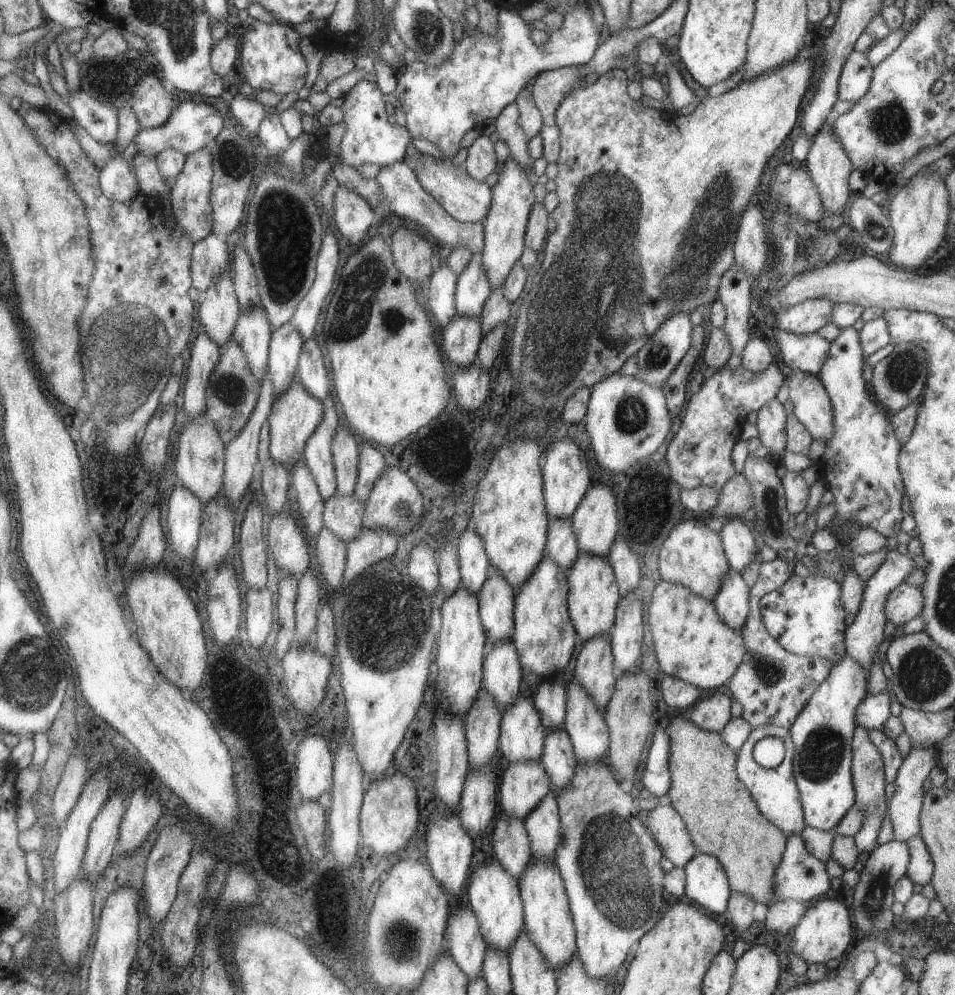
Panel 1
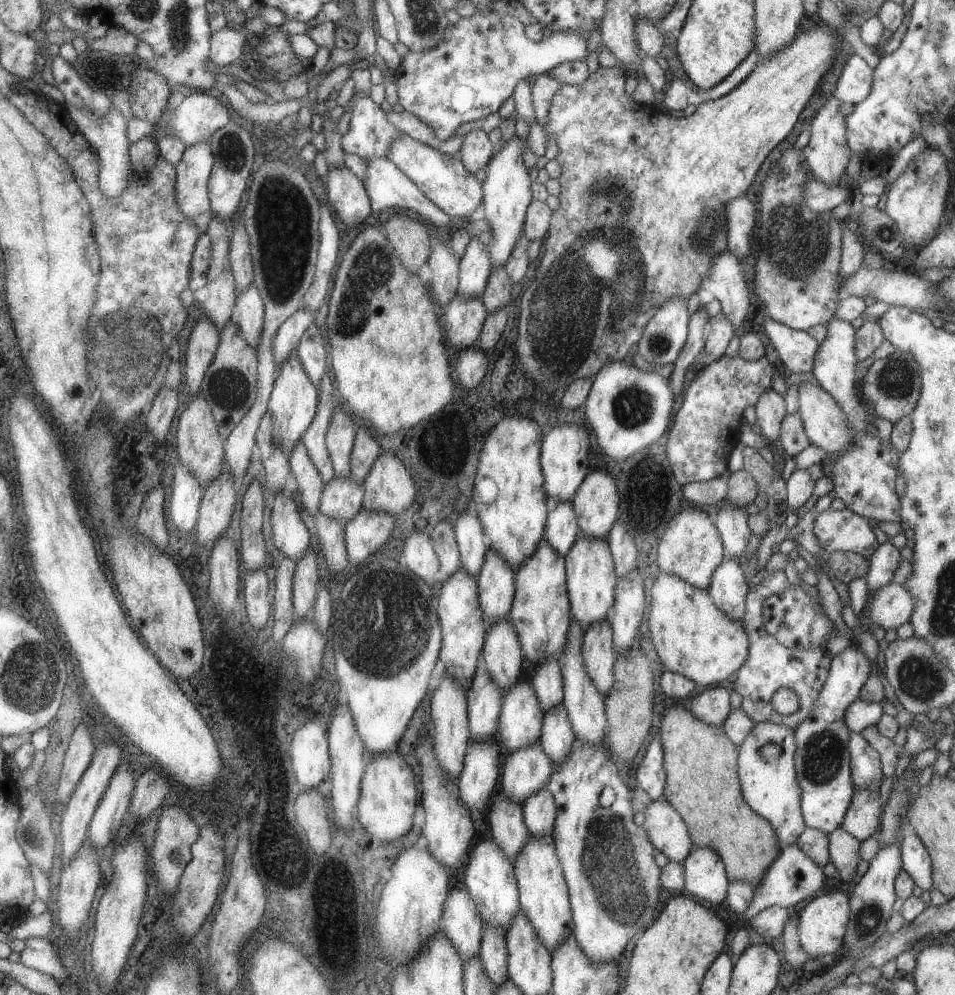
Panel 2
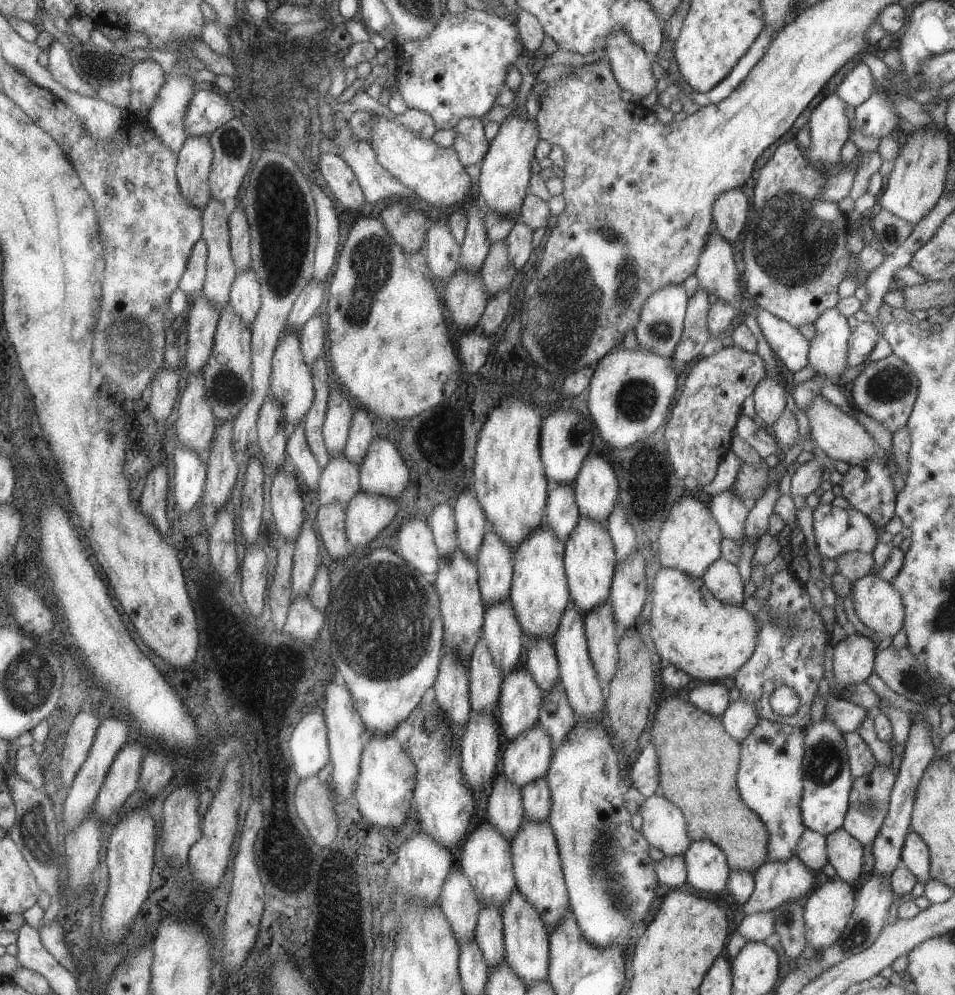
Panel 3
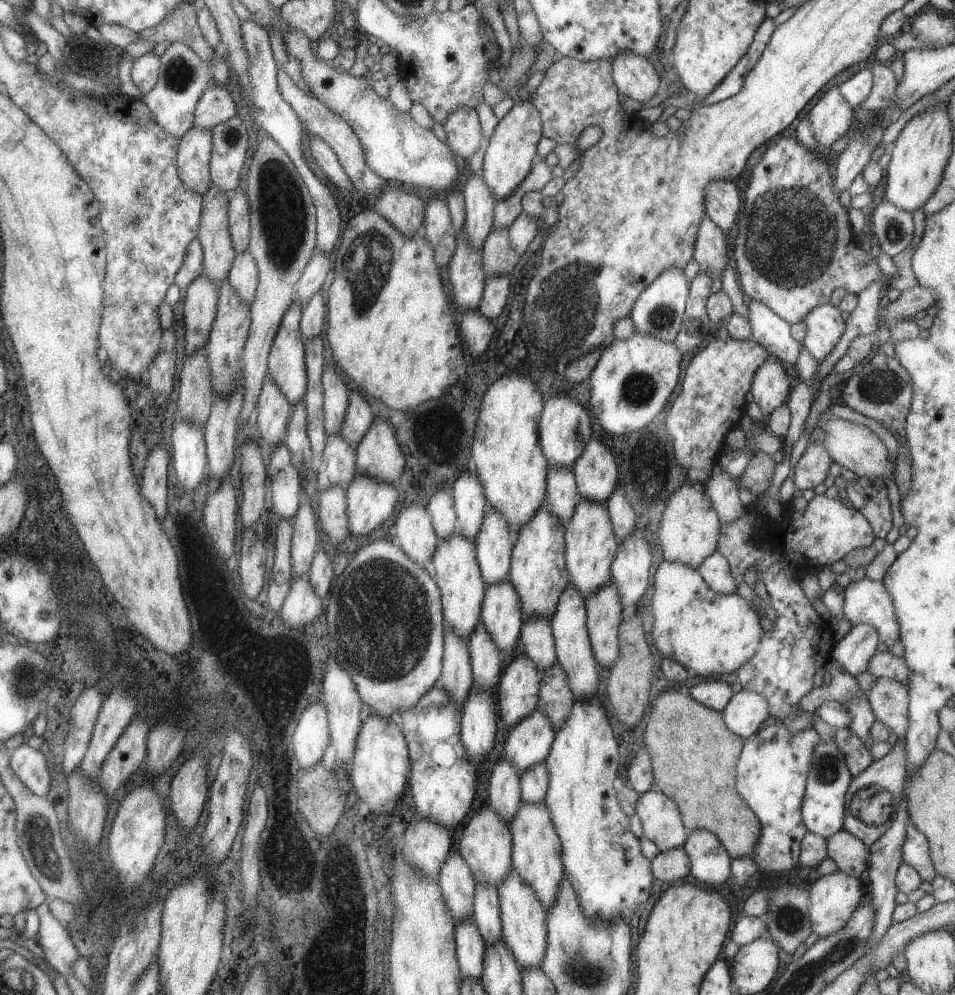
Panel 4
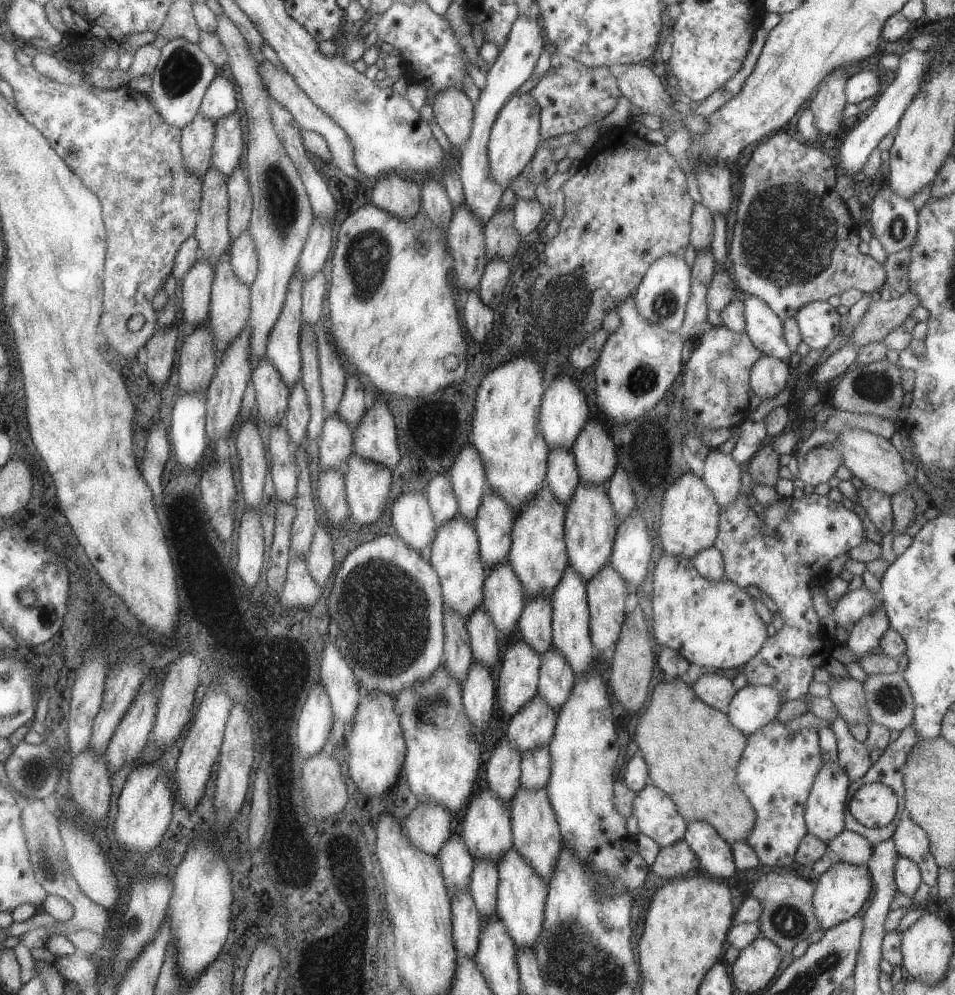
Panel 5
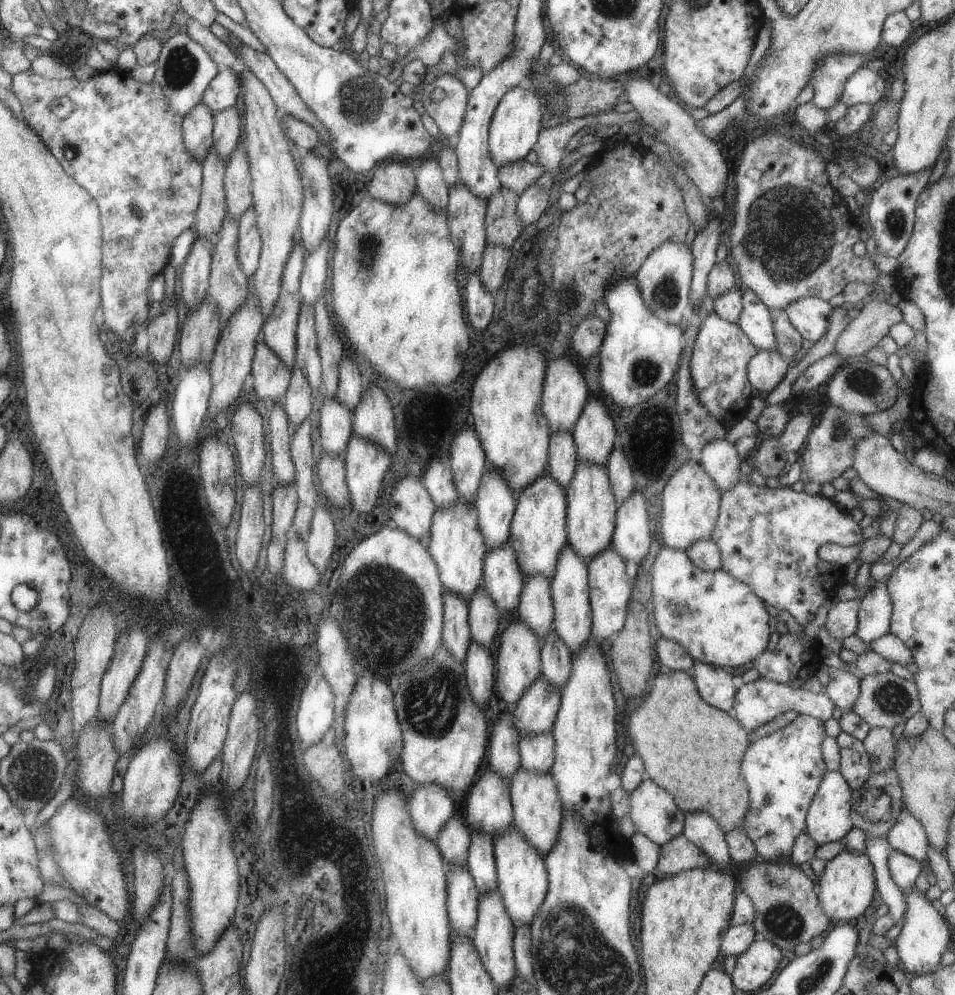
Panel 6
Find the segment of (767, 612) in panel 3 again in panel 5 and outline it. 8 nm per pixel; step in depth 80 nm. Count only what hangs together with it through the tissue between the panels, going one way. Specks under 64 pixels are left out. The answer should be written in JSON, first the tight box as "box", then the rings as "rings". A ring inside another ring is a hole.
{"box":[713,491,865,704],"rings":[[[739,491],[732,503],[720,510],[718,531],[713,545],[722,554],[725,578],[740,587],[753,584],[775,603],[784,622],[782,628],[773,636],[767,637],[757,654],[744,664],[742,673],[747,678],[747,685],[770,686],[782,696],[782,704],[807,694],[813,670],[825,666],[836,645],[829,637],[820,633],[822,628],[817,621],[819,618],[813,609],[809,590],[813,586],[823,587],[829,582],[826,580],[826,566],[829,566],[829,561],[834,556],[848,552],[865,540],[862,518],[853,513],[847,503],[836,503],[827,496],[819,496],[816,493],[804,494],[800,498],[779,495],[771,504],[761,504],[752,493]]]}

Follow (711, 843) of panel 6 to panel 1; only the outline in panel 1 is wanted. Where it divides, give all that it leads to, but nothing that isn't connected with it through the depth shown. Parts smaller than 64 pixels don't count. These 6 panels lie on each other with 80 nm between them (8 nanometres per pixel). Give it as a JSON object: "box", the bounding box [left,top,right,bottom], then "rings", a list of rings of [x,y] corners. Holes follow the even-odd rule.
{"box":[683,852,730,914],"rings":[[[696,852],[683,869],[687,900],[711,914],[725,914],[730,886],[719,861],[714,856]]]}

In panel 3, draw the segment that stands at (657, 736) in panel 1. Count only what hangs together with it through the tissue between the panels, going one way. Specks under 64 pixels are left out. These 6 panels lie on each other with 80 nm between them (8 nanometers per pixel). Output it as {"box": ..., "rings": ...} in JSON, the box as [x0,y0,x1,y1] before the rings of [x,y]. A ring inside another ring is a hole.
{"box":[628,743,659,797],"rings":[[[646,743],[639,752],[635,761],[628,768],[631,786],[639,791],[639,794],[648,797],[659,792],[658,764],[656,754],[651,743]]]}

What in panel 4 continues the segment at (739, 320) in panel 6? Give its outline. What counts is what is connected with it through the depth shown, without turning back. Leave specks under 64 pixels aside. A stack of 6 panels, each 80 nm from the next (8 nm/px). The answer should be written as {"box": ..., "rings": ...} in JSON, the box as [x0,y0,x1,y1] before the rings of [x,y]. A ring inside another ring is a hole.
{"box":[746,301,801,363],"rings":[[[750,301],[746,306],[750,338],[765,349],[768,355],[773,354],[780,363],[795,363],[801,342],[791,338],[790,324],[762,302]]]}

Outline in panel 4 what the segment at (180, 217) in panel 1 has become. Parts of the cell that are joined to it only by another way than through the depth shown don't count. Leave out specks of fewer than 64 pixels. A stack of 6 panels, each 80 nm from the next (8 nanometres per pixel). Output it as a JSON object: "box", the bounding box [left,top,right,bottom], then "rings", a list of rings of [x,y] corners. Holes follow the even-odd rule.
{"box":[176,127,212,196],"rings":[[[189,127],[179,138],[176,165],[178,177],[186,189],[197,191],[201,196],[210,185],[208,167],[212,151],[212,129]]]}

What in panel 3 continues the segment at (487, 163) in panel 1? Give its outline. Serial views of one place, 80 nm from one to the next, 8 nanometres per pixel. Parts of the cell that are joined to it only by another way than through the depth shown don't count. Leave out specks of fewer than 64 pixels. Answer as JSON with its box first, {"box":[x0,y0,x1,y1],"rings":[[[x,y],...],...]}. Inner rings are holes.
{"box":[451,117,488,166],"rings":[[[461,117],[453,127],[455,137],[451,147],[463,166],[480,161],[487,150],[488,142],[480,120],[480,117]]]}

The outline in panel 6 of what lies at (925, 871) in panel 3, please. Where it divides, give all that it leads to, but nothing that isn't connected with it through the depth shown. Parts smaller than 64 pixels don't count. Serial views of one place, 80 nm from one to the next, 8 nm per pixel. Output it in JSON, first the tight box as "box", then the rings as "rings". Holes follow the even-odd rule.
{"box":[886,808,936,885],"rings":[[[905,808],[900,810],[896,821],[889,827],[886,841],[890,849],[904,852],[912,856],[920,864],[927,864],[927,875],[929,885],[936,884],[936,880],[926,860],[926,848],[928,840],[921,823]]]}

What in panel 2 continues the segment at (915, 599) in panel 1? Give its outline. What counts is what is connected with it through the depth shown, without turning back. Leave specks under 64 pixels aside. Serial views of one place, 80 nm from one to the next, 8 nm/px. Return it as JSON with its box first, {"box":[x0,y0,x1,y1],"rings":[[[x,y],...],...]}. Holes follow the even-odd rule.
{"box":[864,582,913,630],"rings":[[[889,582],[866,594],[864,614],[877,627],[896,630],[908,622],[913,601],[901,585]]]}

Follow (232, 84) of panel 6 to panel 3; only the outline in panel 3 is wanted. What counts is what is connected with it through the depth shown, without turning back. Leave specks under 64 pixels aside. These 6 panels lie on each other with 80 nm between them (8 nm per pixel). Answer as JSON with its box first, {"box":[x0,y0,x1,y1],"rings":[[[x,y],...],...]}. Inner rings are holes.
{"box":[185,90,235,137],"rings":[[[211,90],[197,91],[185,111],[186,135],[208,137],[215,128],[232,119],[235,113],[225,96]]]}

